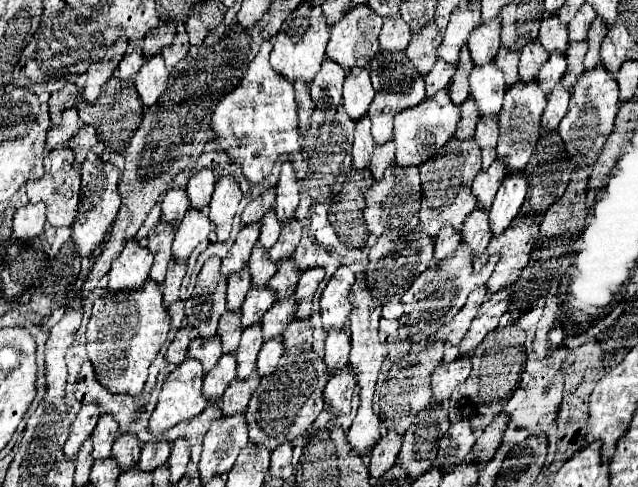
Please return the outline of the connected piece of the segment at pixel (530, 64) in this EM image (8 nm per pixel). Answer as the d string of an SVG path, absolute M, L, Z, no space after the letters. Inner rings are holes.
M539 41L525 45L521 49L521 59L519 59L519 77L523 81L529 81L531 77L535 77L547 57L549 57L549 53L545 53L545 49Z

